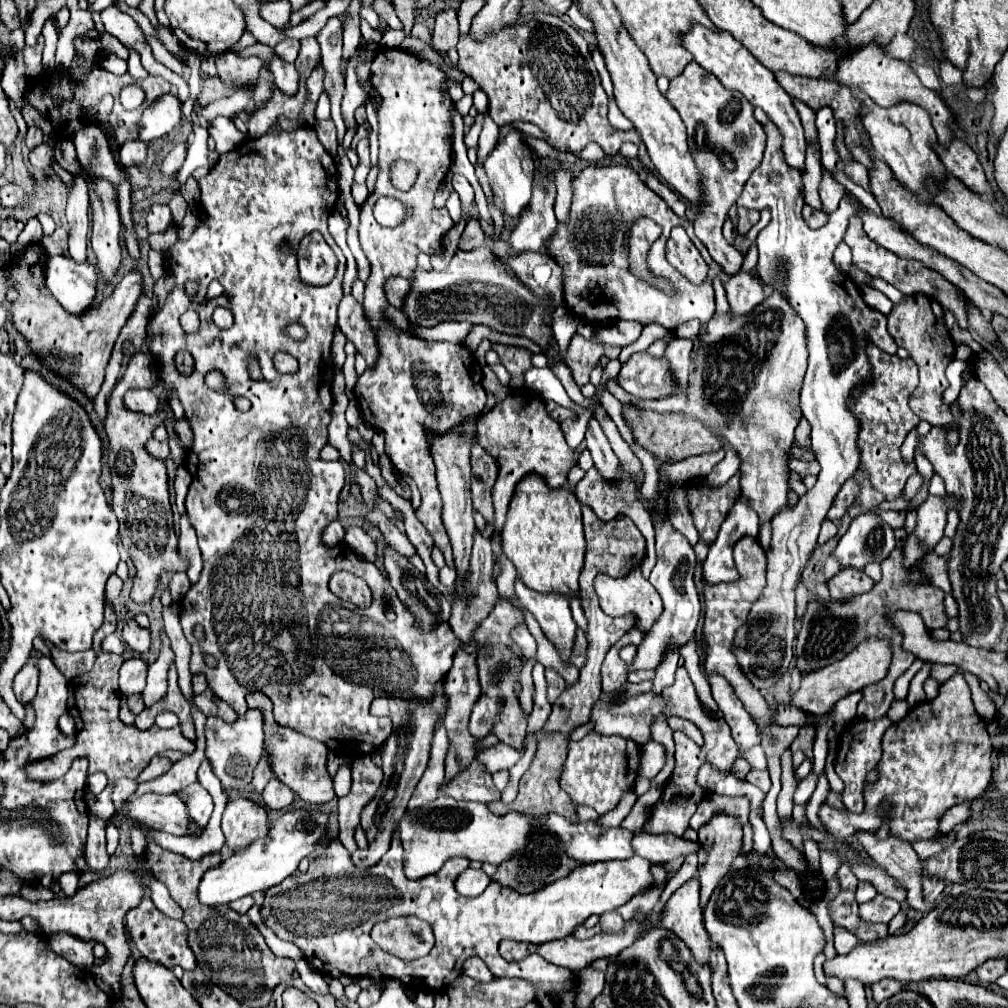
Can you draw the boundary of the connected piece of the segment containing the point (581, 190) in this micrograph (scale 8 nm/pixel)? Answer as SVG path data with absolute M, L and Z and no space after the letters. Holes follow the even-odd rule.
M589 166L583 168L581 174L573 182L573 202L571 202L571 224L559 226L555 236L549 240L549 254L563 266L565 274L565 304L571 312L579 314L585 320L603 322L607 318L619 318L619 320L635 320L643 326L655 322L667 330L675 330L679 324L697 318L701 324L705 324L713 312L715 312L715 294L711 288L711 280L717 278L719 264L711 262L711 256L707 248L691 236L693 244L699 248L703 258L709 264L709 274L703 284L689 282L681 272L677 272L665 258L665 240L669 236L669 230L673 226L685 226L685 220L681 220L667 202L657 196L653 190L647 188L637 176L637 172L629 166ZM637 216L649 216L661 226L661 236L655 240L655 244L649 250L649 268L659 276L669 276L673 284L679 288L679 298L669 298L667 294L653 288L649 282L639 280L629 272L627 260L623 260L623 248L619 248L619 230L629 230L631 222ZM593 286L599 286L599 300L591 308L587 308L581 300L583 294L591 292ZM597 304L605 306L605 312L595 312Z

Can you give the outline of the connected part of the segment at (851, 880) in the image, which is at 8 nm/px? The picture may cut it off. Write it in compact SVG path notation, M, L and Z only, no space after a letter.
M841 864L837 870L837 878L841 882L841 892L831 900L831 918L833 924L851 930L861 942L875 942L887 936L887 924L867 924L859 916L859 904L855 900L857 890L857 876L851 872L849 864Z

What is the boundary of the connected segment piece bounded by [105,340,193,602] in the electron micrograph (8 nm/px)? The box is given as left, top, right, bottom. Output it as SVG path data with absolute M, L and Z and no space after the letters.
M127 340L134 347L134 356L129 360L123 377L118 380L115 390L107 402L107 418L105 418L105 430L109 434L109 466L113 472L113 502L111 508L119 520L119 534L121 542L129 552L129 558L135 562L135 580L133 580L133 592L131 598L135 602L147 602L151 594L155 592L159 576L163 576L167 570L185 570L189 562L181 558L179 546L177 546L177 534L173 530L173 512L169 504L169 478L165 460L159 460L151 456L145 450L145 440L153 436L153 430L160 424L171 420L173 430L179 434L185 450L191 450L193 446L193 430L185 418L177 420L170 409L162 410L158 416L143 414L143 412L131 412L123 404L123 396L127 390L150 389L158 377L159 366L156 360L147 352L137 352L133 340Z

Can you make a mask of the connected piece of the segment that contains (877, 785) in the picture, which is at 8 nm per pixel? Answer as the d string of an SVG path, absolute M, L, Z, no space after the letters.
M959 670L941 684L935 700L917 704L901 722L887 728L883 736L883 758L877 764L879 776L863 787L865 812L839 812L823 804L819 820L837 836L851 836L855 830L875 832L883 822L877 814L879 804L887 800L893 804L889 812L889 818L893 818L891 834L909 842L935 838L939 820L951 806L971 802L987 790L993 772L991 754L993 746L989 734L975 712L969 684Z

